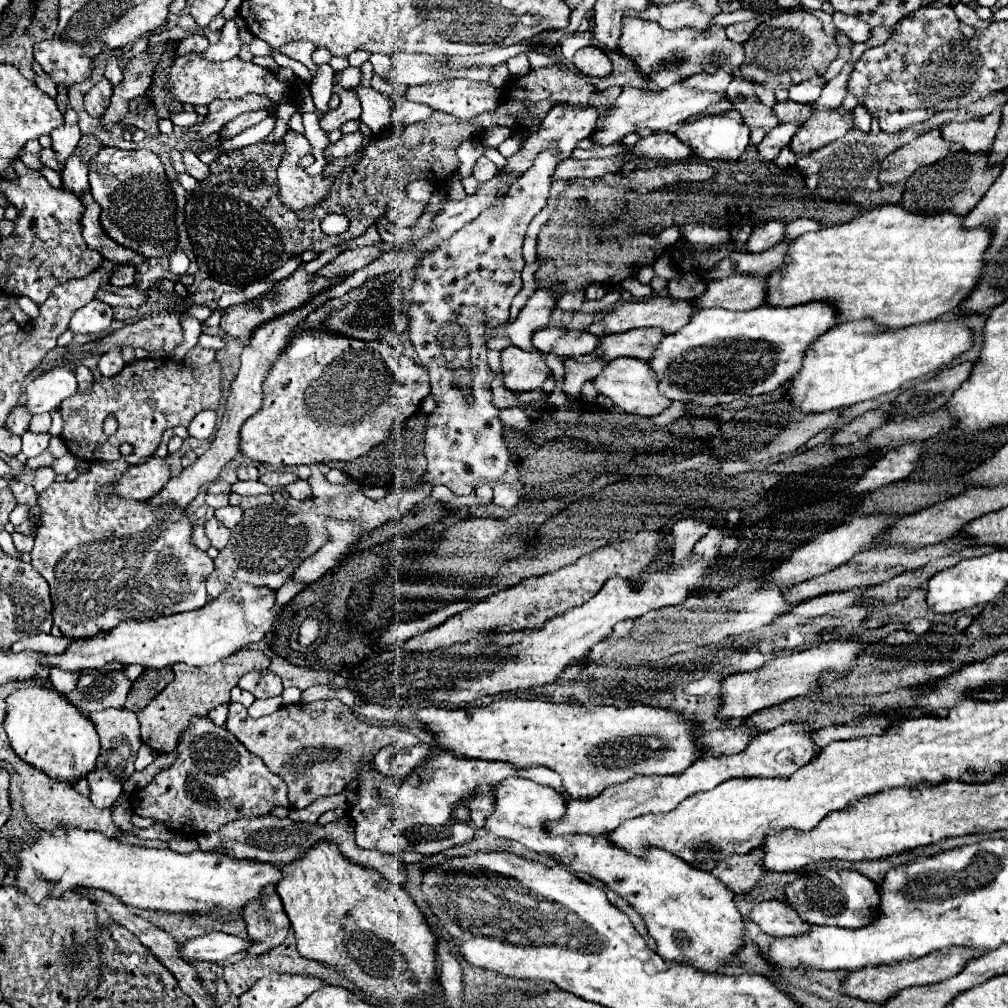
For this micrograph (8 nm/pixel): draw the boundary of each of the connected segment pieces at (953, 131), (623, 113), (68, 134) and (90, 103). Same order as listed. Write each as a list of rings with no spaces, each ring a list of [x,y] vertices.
[[[992,112],[984,118],[944,124],[940,130],[946,140],[960,142],[966,152],[988,152],[994,144],[994,136],[1000,128],[1000,120],[1002,114]]]
[[[672,84],[666,90],[660,92],[650,92],[650,90],[638,90],[632,86],[624,86],[622,94],[610,104],[608,114],[604,116],[604,120],[598,124],[596,132],[592,134],[592,140],[596,140],[600,146],[610,146],[620,142],[628,132],[636,132],[642,128],[648,128],[652,132],[667,131],[676,132],[676,127],[682,122],[686,122],[688,118],[702,114],[708,106],[714,106],[722,100],[728,100],[728,94],[714,94],[714,92],[702,92],[696,88],[686,88],[682,84]]]
[[[68,106],[68,112],[64,114],[64,126],[62,128],[56,128],[52,134],[52,148],[54,152],[58,154],[56,158],[60,162],[64,162],[78,146],[78,140],[82,138],[82,132],[78,128],[78,118],[76,118],[76,112]]]
[[[102,76],[102,80],[84,96],[84,108],[90,116],[102,116],[110,104],[114,84]]]

